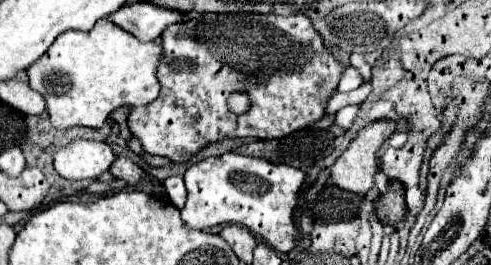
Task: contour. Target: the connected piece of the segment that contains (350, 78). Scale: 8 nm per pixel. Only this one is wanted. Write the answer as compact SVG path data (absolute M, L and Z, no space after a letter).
M347 67L343 77L341 77L341 83L339 83L337 91L353 91L359 85L363 85L363 77L359 75L359 71L355 67Z

